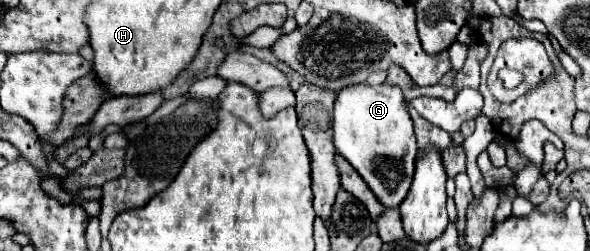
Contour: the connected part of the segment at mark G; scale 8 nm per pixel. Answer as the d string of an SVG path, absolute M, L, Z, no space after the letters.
M356 83L340 89L334 101L332 129L332 145L360 173L378 201L386 207L400 205L410 189L418 151L402 89L390 83Z

